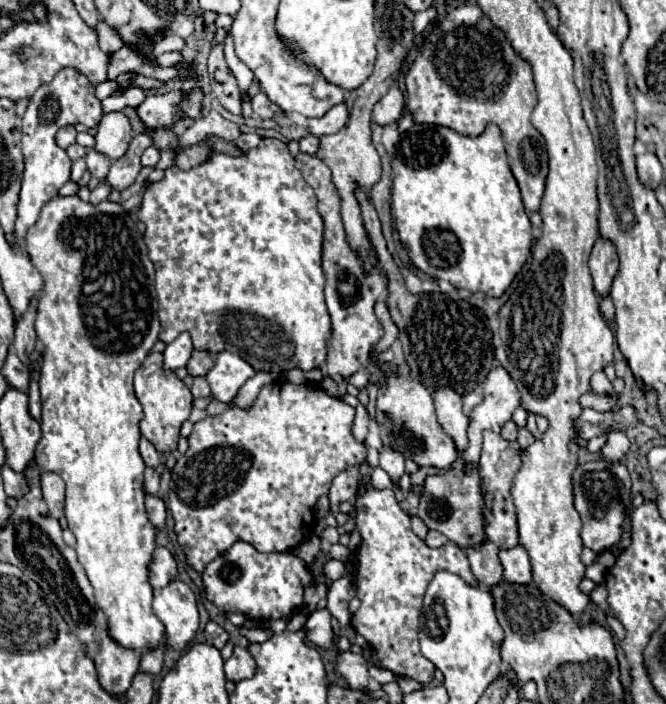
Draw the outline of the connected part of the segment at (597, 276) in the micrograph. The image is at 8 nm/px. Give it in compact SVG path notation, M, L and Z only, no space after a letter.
M598 236L590 260L588 260L592 278L594 278L594 290L602 296L610 292L612 280L616 276L618 270L618 256L616 256L616 246L612 240L606 240L602 236Z

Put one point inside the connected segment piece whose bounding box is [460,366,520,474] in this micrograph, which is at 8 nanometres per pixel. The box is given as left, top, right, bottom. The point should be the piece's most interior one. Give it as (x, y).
(501, 397)

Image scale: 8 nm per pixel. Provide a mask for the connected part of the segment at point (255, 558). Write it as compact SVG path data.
M236 542L228 552L214 558L202 572L206 598L224 612L240 612L250 620L278 620L302 608L302 594L312 584L306 564L294 554L262 554L248 542Z

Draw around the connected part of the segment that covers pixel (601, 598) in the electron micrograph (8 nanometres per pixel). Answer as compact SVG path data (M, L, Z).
M600 584L600 586L596 586L592 592L590 592L590 602L594 602L598 608L602 608L602 610L606 610L606 596L608 596L608 592L606 592L606 588L604 588L604 584Z

